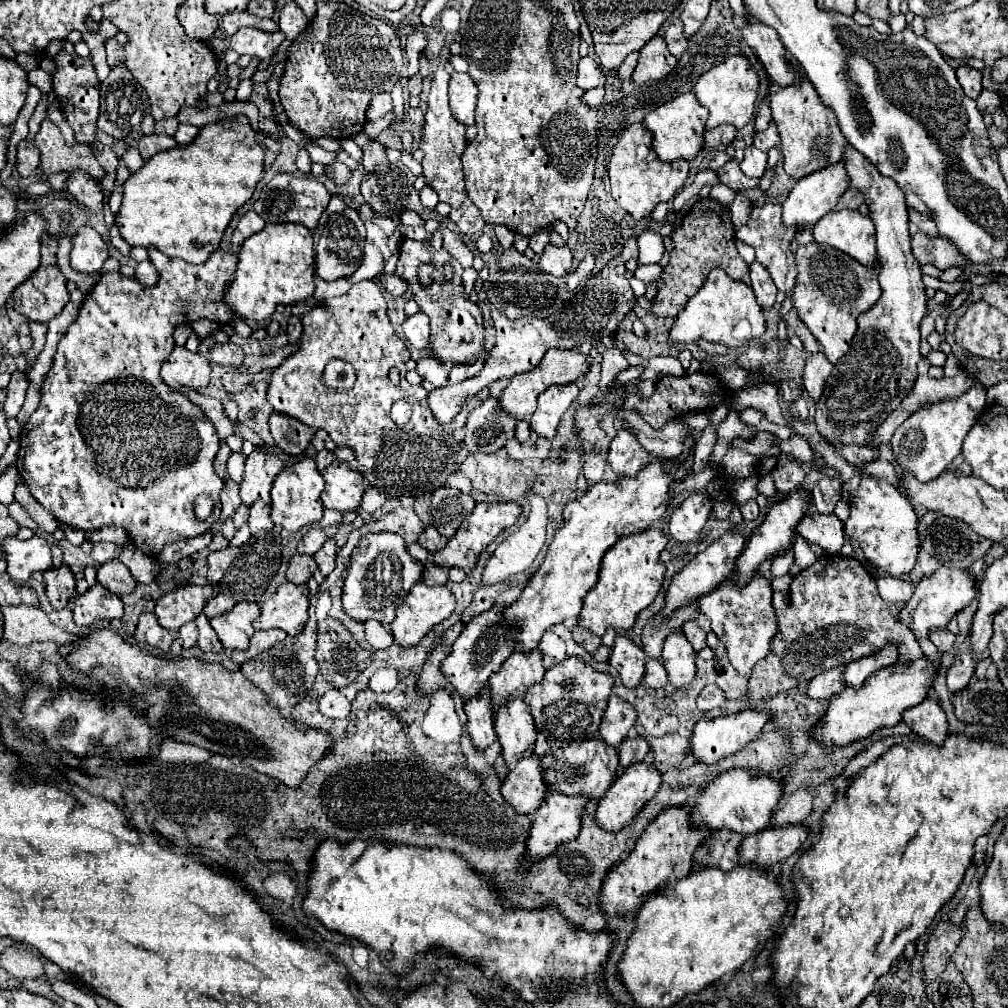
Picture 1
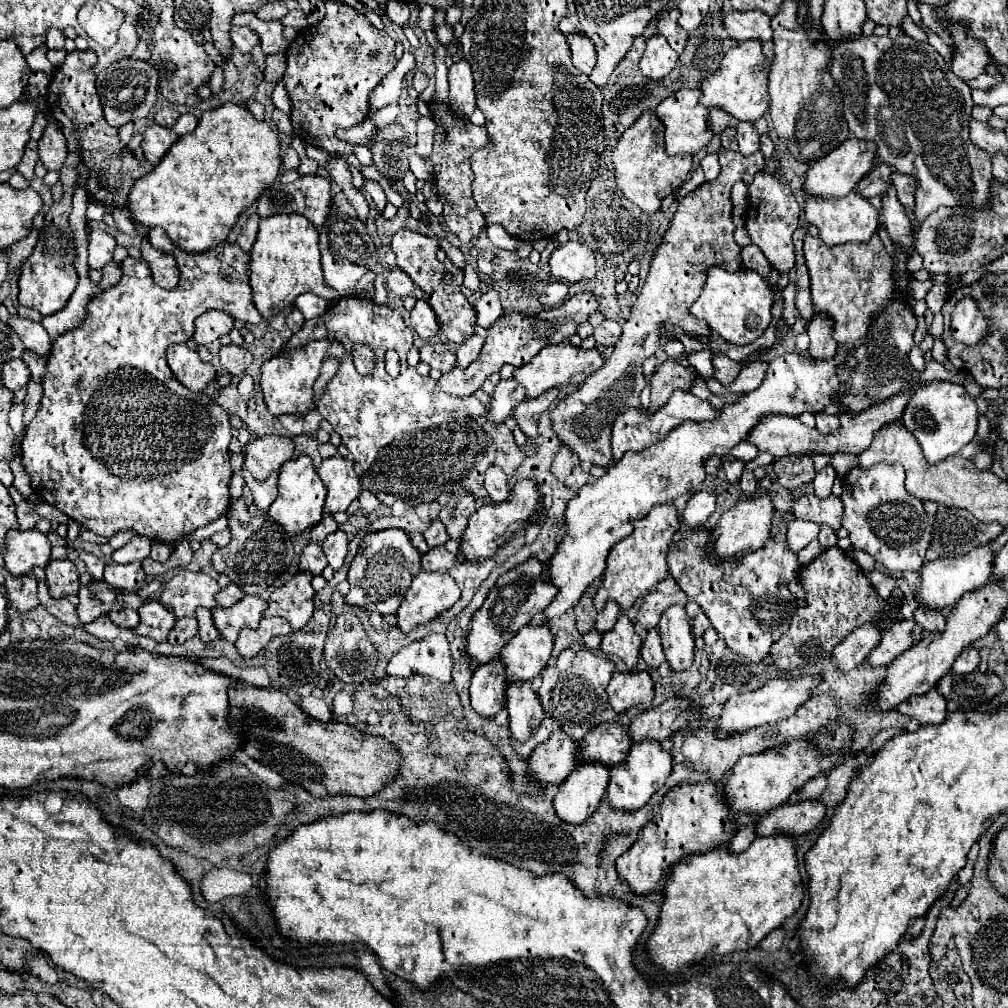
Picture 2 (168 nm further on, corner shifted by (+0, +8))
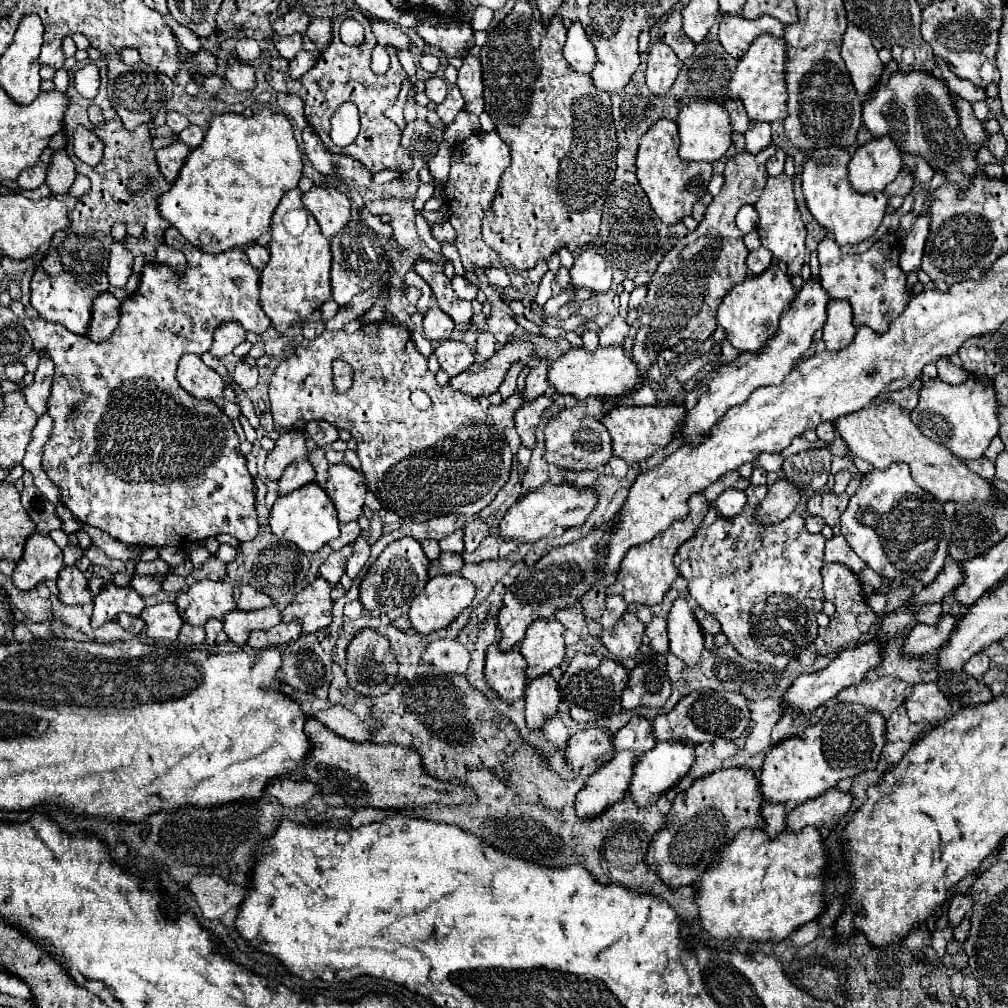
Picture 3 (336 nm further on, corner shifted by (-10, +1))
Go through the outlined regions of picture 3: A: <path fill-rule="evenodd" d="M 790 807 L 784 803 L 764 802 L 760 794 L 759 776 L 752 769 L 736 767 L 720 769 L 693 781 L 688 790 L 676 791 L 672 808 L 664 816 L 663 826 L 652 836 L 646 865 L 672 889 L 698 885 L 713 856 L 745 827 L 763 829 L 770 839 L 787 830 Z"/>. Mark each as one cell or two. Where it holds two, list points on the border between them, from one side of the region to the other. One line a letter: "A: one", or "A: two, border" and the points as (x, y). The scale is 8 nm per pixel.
A: two, border (764, 802), (760, 809), (765, 822), (765, 829)

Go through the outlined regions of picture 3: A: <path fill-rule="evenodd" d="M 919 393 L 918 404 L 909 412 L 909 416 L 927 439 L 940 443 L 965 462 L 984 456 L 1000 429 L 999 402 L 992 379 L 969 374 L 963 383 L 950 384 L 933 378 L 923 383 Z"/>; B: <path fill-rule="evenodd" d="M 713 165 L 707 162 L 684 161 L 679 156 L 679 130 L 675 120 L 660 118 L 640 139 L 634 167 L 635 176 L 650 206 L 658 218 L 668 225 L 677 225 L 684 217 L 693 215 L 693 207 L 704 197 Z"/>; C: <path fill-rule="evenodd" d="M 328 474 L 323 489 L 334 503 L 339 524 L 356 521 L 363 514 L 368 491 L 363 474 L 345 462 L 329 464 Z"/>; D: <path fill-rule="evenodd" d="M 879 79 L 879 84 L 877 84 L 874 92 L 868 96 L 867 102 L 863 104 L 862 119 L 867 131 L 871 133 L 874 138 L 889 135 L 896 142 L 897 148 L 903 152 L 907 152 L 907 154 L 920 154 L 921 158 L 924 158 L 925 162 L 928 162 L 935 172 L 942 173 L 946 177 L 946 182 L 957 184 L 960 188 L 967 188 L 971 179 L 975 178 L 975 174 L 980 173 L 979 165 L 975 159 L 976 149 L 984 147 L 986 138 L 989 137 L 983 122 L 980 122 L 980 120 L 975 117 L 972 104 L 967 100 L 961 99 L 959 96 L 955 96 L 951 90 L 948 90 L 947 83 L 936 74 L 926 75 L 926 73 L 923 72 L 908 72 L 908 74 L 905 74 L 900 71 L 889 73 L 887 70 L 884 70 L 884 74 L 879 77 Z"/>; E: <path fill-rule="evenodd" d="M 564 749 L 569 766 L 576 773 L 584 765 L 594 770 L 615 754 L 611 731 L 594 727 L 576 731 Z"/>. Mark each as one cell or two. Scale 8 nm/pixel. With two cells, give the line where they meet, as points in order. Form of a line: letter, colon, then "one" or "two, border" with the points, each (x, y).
A: one
B: one
C: one
D: two, border (955, 96), (953, 103), (959, 128), (975, 149)
E: one

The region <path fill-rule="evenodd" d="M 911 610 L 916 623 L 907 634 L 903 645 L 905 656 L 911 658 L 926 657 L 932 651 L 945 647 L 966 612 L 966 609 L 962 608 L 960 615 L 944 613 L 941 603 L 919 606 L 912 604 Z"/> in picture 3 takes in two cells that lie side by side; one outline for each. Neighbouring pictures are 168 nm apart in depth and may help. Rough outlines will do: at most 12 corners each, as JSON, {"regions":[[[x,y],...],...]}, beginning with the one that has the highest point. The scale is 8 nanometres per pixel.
{"regions":[[[941,603],[912,604],[914,621],[926,624],[939,622]],[[942,612],[934,624],[914,623],[905,656],[926,657],[945,647],[965,615]]]}

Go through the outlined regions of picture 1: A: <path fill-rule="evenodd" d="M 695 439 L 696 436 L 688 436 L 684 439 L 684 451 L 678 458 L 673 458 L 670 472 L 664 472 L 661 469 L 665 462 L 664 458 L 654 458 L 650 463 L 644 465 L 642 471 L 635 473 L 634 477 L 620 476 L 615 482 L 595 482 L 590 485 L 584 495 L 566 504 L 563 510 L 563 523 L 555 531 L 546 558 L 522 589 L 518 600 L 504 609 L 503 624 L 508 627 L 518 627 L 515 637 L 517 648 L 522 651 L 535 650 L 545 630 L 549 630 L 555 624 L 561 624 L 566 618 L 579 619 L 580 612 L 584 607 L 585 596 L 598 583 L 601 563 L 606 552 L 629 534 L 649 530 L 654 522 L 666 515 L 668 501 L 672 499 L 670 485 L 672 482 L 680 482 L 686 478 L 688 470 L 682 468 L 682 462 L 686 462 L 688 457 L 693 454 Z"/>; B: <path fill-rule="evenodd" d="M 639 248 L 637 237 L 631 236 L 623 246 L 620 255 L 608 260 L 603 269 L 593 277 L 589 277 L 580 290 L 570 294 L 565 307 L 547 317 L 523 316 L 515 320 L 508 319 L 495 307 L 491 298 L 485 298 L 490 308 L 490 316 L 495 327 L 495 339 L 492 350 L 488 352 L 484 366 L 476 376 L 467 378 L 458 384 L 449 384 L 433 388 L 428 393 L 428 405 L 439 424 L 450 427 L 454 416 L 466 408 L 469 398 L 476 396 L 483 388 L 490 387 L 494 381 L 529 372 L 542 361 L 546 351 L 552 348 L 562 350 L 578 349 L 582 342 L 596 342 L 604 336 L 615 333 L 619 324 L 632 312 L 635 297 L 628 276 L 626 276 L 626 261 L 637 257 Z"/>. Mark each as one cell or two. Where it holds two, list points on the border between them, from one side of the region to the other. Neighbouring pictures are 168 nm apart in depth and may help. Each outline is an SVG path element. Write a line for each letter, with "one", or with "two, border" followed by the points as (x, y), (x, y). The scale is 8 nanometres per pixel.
A: one
B: one

